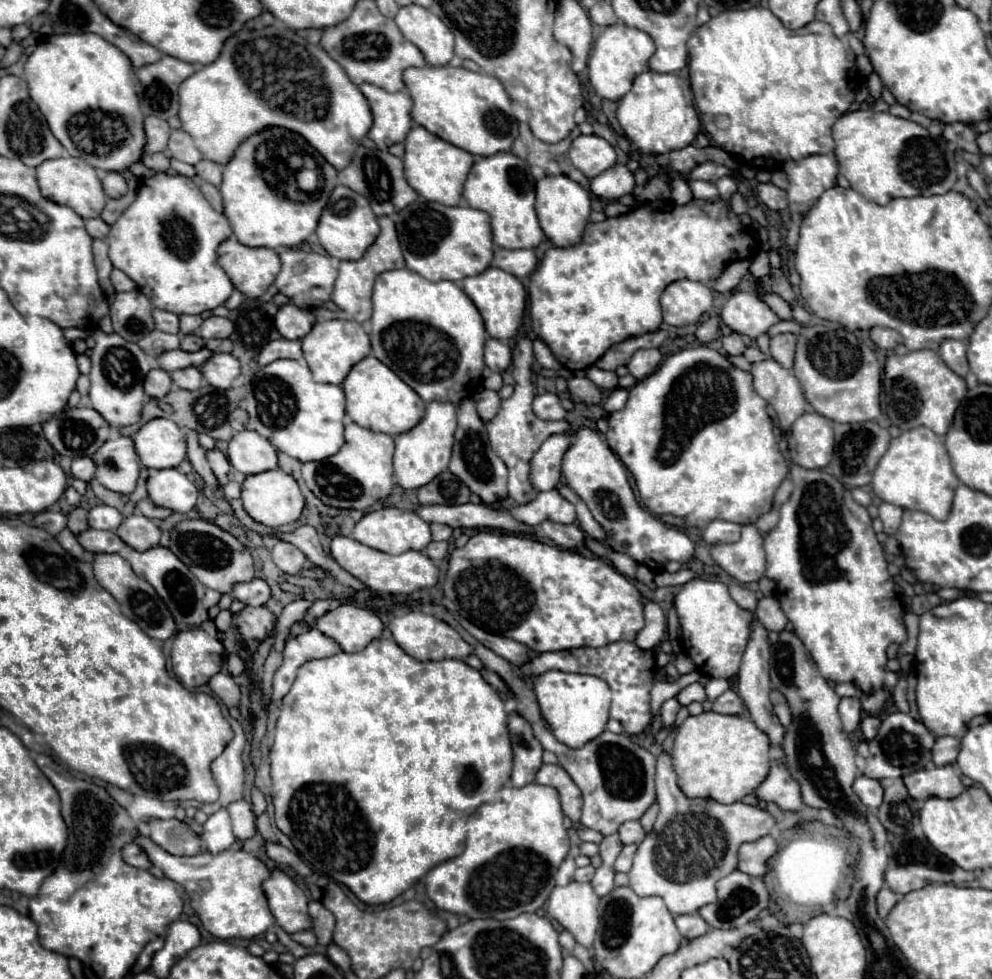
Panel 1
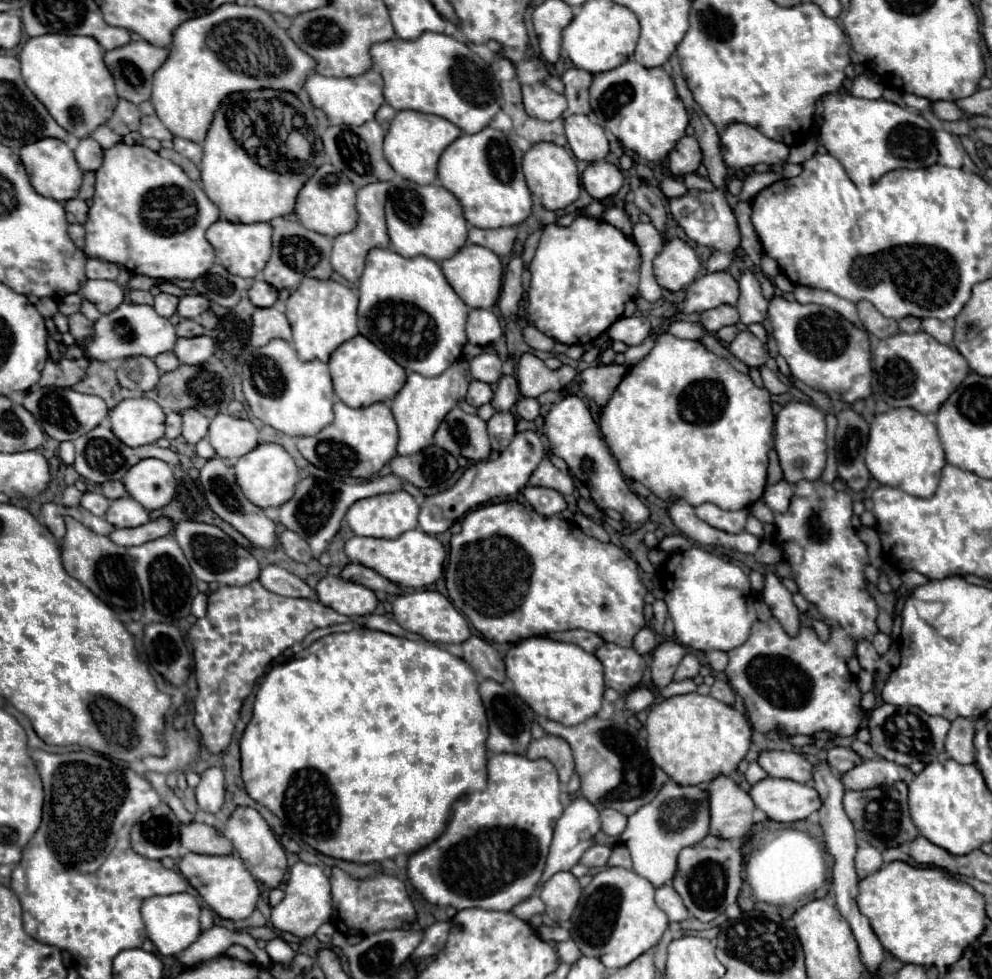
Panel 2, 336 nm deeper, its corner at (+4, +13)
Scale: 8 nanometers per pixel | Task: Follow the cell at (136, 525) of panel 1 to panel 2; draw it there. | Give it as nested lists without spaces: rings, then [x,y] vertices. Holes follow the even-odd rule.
[[[121,497],[111,501],[105,519],[115,527],[139,527],[149,521],[149,511],[145,511],[135,499]]]

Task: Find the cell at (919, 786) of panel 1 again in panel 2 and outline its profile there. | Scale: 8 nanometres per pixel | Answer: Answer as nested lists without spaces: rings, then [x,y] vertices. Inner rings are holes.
[[[871,759],[871,761],[863,761],[861,765],[855,765],[849,773],[843,773],[839,779],[845,789],[863,791],[863,789],[891,785],[895,781],[909,779],[909,771],[893,761]]]

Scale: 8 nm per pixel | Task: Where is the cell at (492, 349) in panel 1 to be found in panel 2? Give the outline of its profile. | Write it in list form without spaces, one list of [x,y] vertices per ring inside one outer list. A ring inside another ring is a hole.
[[[471,309],[467,317],[467,339],[473,345],[491,345],[503,335],[501,323],[489,309]]]

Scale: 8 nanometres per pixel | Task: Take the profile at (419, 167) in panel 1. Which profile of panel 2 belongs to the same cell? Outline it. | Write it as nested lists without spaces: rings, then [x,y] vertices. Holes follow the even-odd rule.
[[[399,111],[393,117],[389,131],[385,135],[383,153],[397,175],[401,175],[407,181],[419,183],[419,185],[429,185],[437,179],[437,161],[439,161],[441,153],[459,135],[461,135],[461,129],[439,115],[425,115],[425,113],[417,113],[417,111]]]

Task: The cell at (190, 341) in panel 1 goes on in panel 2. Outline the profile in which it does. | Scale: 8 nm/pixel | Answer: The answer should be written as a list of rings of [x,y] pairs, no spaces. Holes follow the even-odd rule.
[[[181,319],[177,325],[177,337],[197,337],[203,333],[205,329],[197,321],[191,321],[191,319]]]

